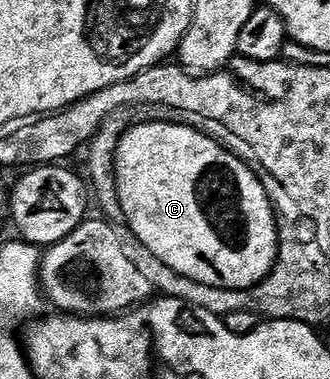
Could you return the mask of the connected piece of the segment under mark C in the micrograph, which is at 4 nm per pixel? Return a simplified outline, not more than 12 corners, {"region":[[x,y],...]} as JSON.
{"region":[[137,122],[113,173],[132,239],[241,292],[277,218],[221,142]]}

